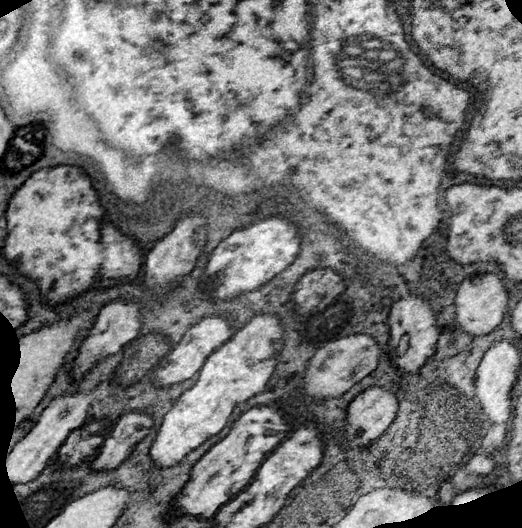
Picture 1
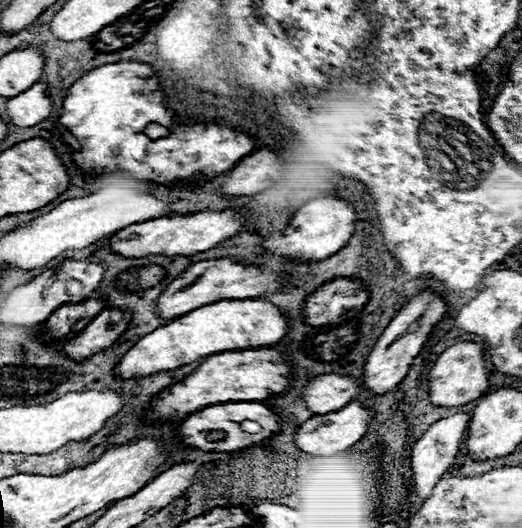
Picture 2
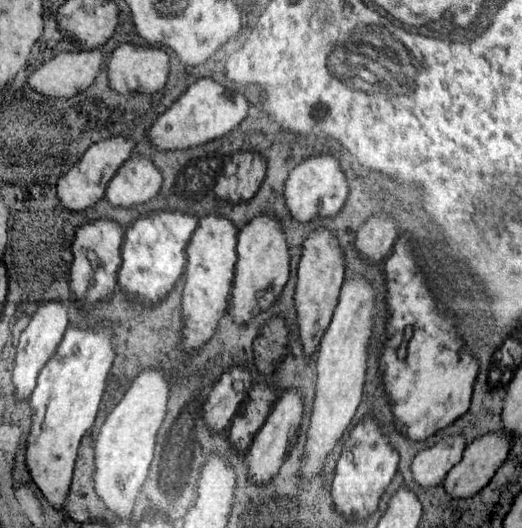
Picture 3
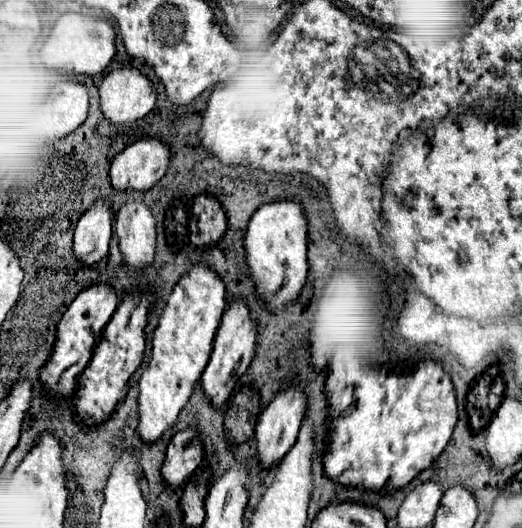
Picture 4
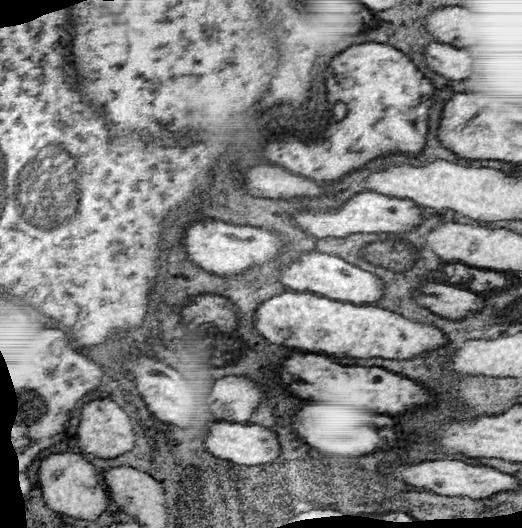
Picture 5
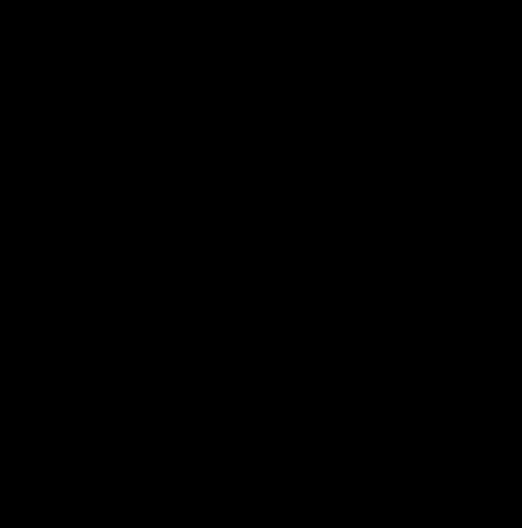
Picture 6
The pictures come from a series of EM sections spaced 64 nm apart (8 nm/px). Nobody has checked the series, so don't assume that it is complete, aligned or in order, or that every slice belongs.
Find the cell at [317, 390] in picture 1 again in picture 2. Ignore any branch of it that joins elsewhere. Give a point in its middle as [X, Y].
[327, 392]

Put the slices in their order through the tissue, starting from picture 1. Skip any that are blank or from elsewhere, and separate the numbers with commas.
1, 4, 5, 2, 3

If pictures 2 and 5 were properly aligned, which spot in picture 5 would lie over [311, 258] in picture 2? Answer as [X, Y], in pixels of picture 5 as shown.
[215, 264]

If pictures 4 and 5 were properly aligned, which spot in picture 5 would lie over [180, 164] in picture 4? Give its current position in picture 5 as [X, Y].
[168, 358]

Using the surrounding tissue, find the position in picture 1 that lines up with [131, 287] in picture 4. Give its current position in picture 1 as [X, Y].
[311, 388]

